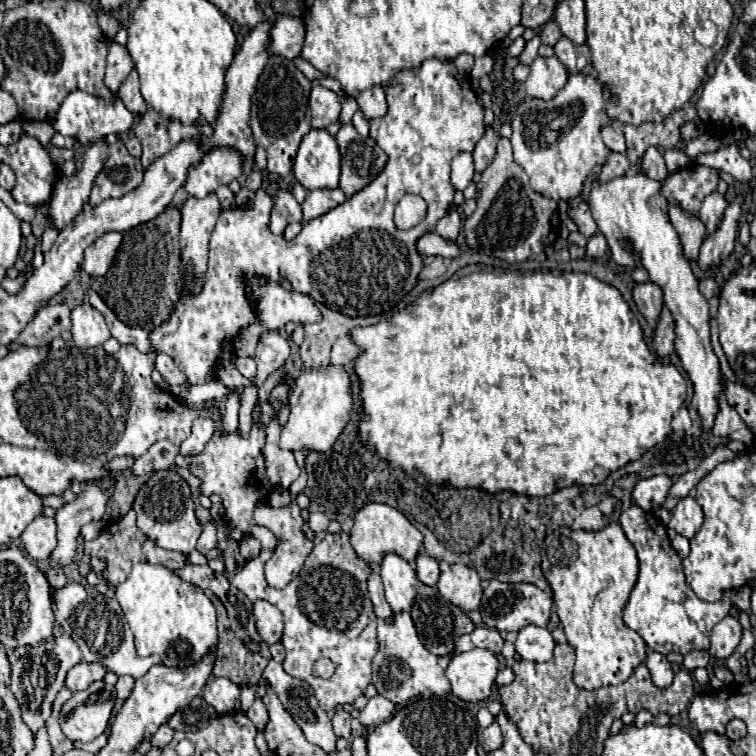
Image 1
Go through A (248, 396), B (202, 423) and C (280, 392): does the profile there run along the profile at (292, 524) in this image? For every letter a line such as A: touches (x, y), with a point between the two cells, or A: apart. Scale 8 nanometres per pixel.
A: touches (250, 424)
B: touches (203, 445)
C: touches (272, 406)

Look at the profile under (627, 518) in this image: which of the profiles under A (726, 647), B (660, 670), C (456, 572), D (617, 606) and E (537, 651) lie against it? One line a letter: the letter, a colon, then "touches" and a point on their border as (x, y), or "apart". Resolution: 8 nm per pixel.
A: touches (712, 628)
B: touches (657, 651)
C: apart
D: touches (633, 585)
E: apart

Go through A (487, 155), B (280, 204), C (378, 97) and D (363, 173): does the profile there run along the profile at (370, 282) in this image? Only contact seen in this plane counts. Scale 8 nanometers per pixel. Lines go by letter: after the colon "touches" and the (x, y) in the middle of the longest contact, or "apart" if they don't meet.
A: touches (478, 140)
B: touches (271, 208)
C: touches (387, 107)
D: touches (379, 171)

